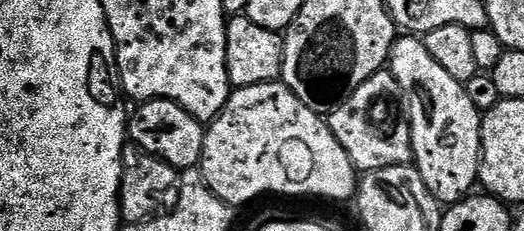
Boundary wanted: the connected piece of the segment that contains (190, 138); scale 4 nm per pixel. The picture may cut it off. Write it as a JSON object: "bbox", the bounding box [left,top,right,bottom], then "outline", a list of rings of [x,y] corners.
{"bbox":[128,100,206,170],"outline":[[[147,100],[137,105],[138,113],[128,120],[128,136],[147,156],[168,162],[179,170],[194,170],[201,165],[206,128],[184,106],[175,100]]]}

